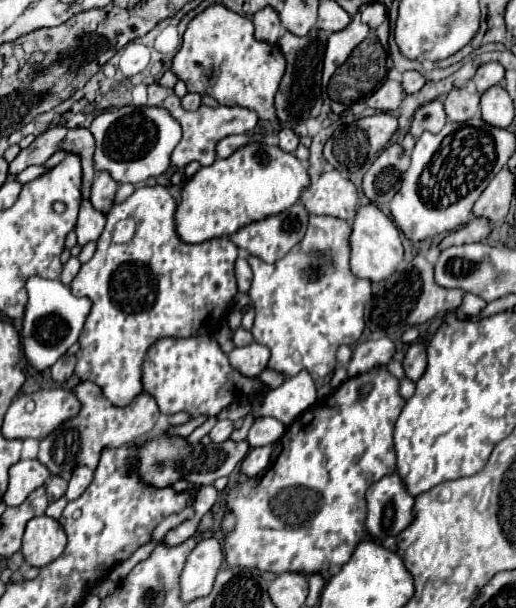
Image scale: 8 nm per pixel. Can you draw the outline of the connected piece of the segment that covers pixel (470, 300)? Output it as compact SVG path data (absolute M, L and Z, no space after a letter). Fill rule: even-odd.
M470 292L464 294L464 300L462 300L462 306L460 306L460 312L470 314L470 316L476 316L476 314L480 314L484 308L486 308L486 302L484 302L480 296L470 294Z

